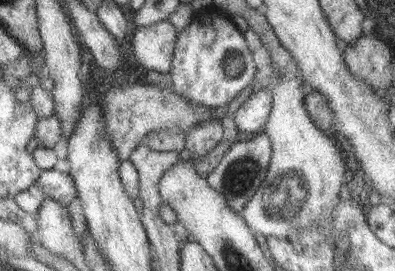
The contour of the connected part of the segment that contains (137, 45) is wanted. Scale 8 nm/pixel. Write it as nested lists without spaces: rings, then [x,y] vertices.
[[[168,21],[146,28],[137,28],[132,34],[132,53],[137,63],[168,76],[177,44],[177,30]]]

